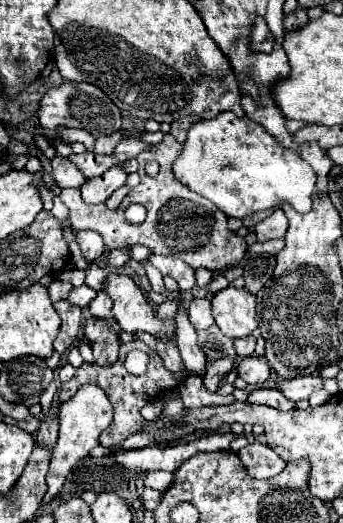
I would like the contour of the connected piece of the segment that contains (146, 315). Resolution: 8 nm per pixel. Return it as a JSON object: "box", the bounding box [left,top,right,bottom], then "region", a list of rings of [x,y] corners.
{"box":[105,272,177,338],"region":[[[111,272],[105,284],[105,292],[113,298],[113,314],[125,332],[149,332],[155,338],[175,336],[177,322],[173,318],[159,320],[143,290],[129,276]]]}

